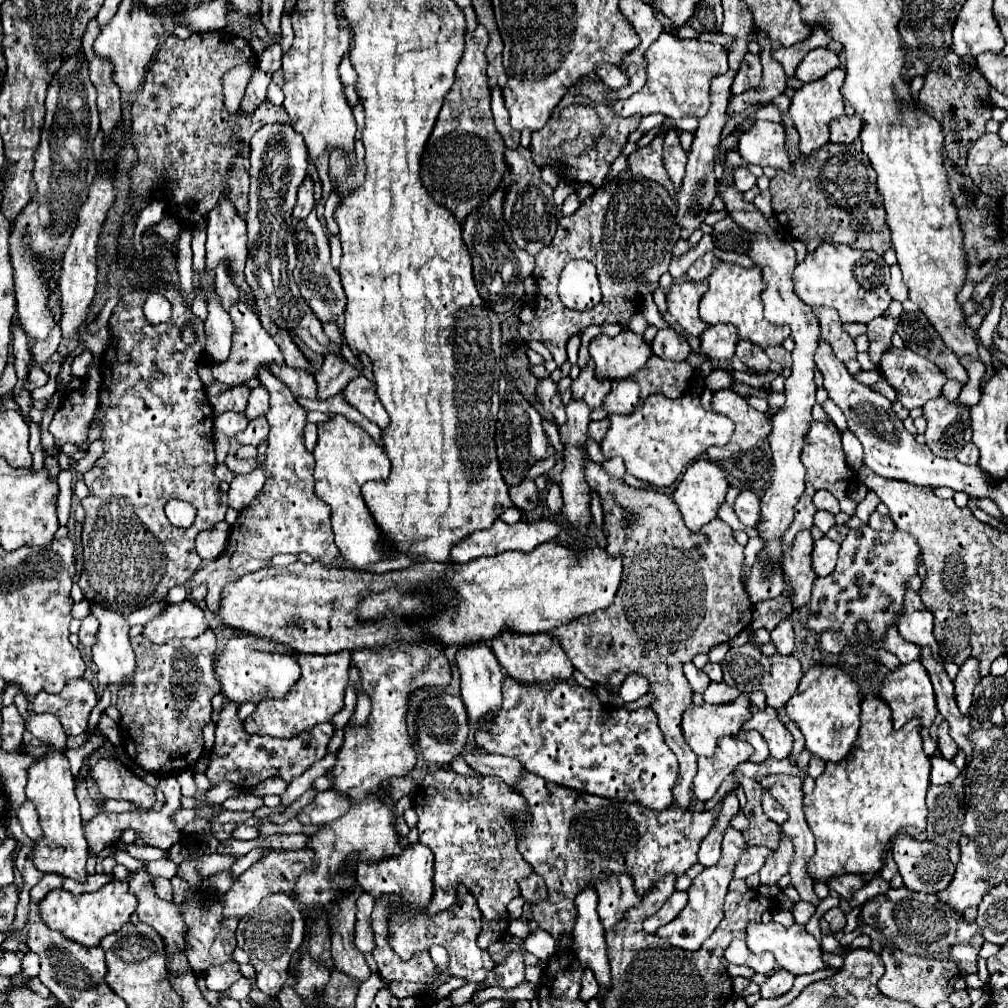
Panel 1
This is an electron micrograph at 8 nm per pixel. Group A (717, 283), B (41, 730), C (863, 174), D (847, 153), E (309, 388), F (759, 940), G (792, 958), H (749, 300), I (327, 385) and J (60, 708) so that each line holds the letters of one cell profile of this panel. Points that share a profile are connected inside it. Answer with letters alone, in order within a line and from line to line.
A H
B
C D
E
F G
I
J

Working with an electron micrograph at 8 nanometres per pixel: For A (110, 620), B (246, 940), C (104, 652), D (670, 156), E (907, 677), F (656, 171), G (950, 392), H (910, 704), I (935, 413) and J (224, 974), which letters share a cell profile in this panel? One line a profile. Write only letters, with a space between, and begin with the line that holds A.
A C
B
D
E H
F
G
I
J

